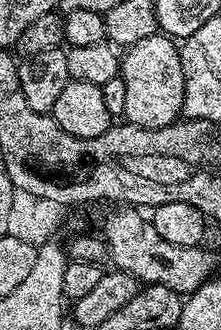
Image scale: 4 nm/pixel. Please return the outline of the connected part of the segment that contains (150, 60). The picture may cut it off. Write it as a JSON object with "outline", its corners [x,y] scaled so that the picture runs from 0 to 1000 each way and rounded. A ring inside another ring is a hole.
{"outline":[[[710,97],[575,139],[543,191],[543,236],[570,252],[570,324],[557,364],[647,391],[729,391],[783,379],[833,339],[833,230],[814,136]]]}

